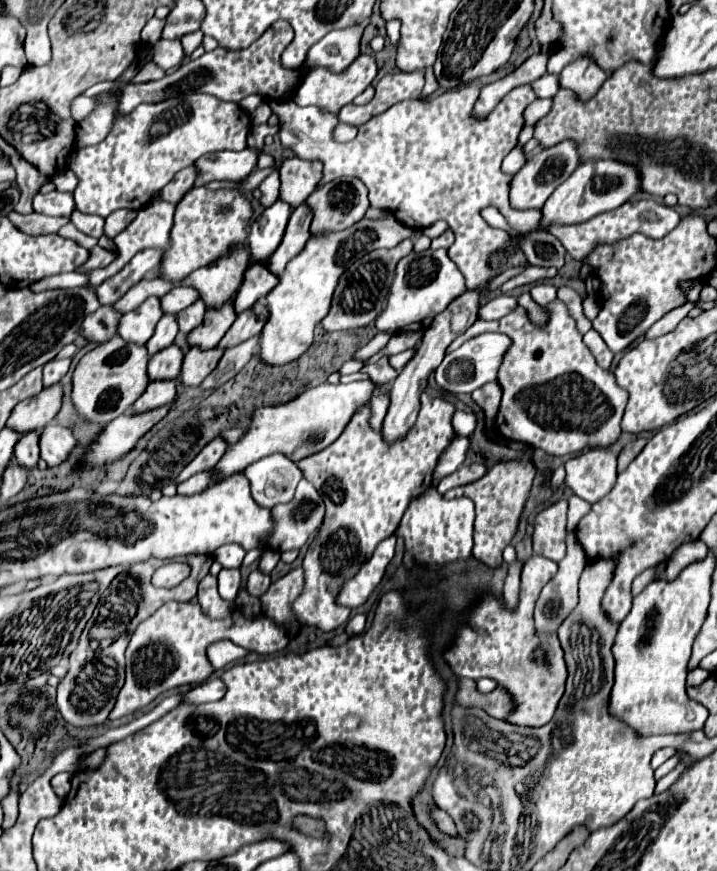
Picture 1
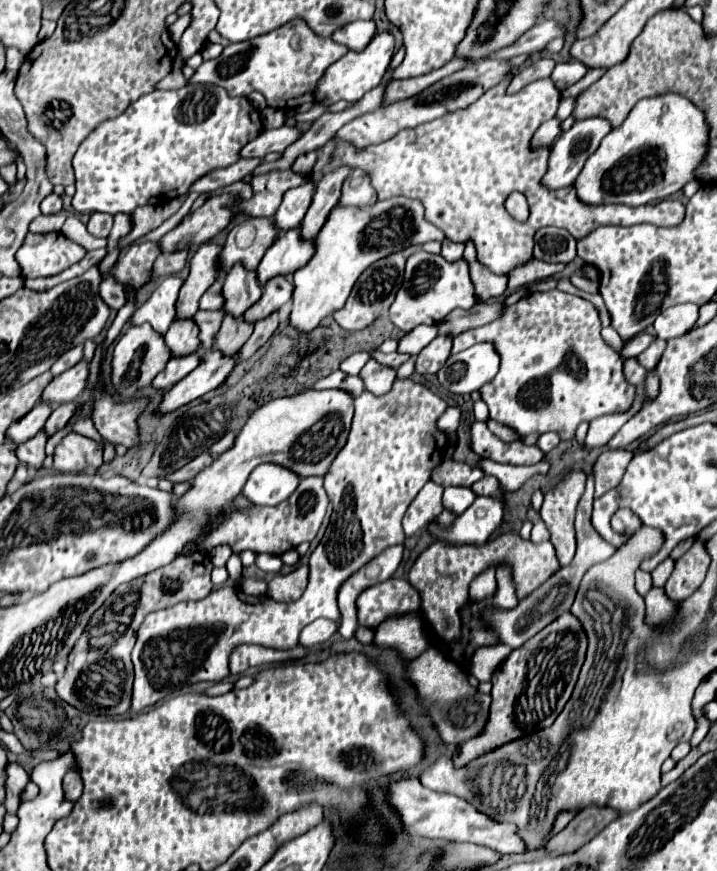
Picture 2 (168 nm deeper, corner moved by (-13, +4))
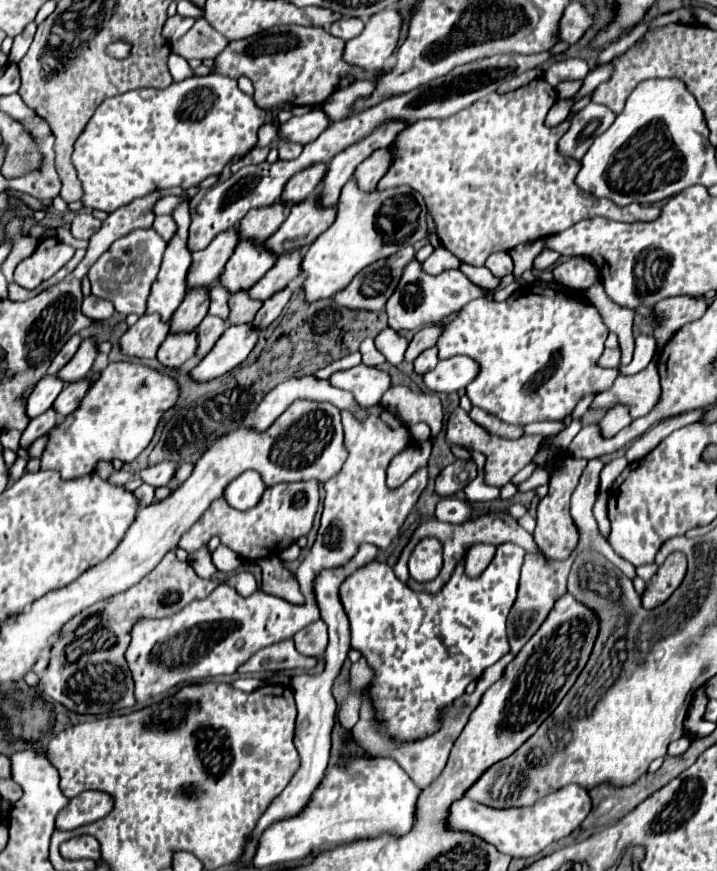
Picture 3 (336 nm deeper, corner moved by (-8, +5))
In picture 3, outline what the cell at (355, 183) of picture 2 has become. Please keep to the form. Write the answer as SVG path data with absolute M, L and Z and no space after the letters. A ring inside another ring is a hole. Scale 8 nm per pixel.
M379 148L357 166L353 178L359 182L361 190L375 190L377 182L383 178L383 174L387 174L391 162L393 162L391 148Z

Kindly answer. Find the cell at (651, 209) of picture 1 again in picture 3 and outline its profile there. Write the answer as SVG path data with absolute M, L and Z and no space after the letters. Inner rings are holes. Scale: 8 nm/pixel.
M535 78L527 86L521 86L513 92L493 92L469 106L467 110L453 114L451 118L427 118L427 122L413 122L393 142L395 162L381 178L377 188L383 190L407 184L417 190L425 198L427 208L437 222L437 236L441 244L461 262L471 266L483 266L487 256L493 252L509 252L517 244L523 244L527 240L539 240L563 232L583 218L603 216L617 222L655 220L661 210L659 206L629 204L619 208L607 198L595 198L593 194L579 190L579 186L575 184L575 176L581 162L573 162L573 158L563 158L563 154L559 154L557 150L557 142L569 130L571 118L553 128L545 126L545 116L555 102L555 88L551 88L543 78Z

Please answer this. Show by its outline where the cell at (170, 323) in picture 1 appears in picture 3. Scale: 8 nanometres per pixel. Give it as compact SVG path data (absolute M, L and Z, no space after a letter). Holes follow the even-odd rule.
M233 228L233 230L225 230L223 234L217 234L205 250L195 252L187 276L187 286L189 288L211 286L213 282L217 282L225 262L231 258L237 244L239 244L239 236L237 230Z

